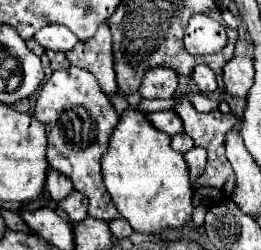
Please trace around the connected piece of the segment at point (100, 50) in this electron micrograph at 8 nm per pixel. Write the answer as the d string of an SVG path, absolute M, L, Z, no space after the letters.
M103 23L101 29L97 29L93 39L89 39L85 43L77 43L71 51L65 53L71 65L91 71L97 77L101 91L107 95L119 93L117 83L115 83L111 45L113 43L111 43L109 25Z

